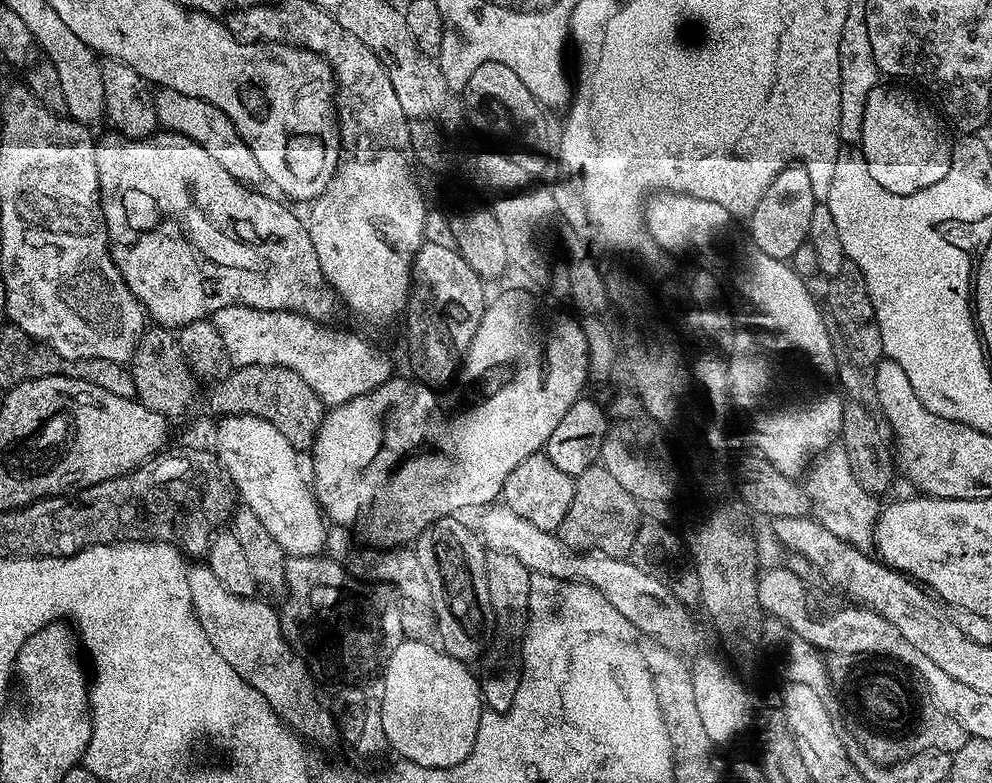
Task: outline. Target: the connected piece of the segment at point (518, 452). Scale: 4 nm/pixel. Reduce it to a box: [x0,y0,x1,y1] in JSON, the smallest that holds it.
[310,292,590,546]

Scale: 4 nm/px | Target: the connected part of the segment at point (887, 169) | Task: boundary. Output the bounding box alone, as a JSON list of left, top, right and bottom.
[858,87,953,196]

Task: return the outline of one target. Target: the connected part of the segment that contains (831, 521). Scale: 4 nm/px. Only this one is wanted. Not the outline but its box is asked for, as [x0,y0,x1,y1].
[802,446,882,550]

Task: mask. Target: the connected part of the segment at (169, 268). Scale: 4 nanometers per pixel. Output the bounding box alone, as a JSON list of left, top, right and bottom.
[96,130,338,330]

